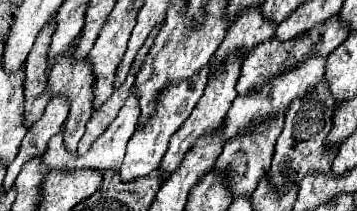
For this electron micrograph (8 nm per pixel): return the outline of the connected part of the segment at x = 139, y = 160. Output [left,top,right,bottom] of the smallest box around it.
[119,66,207,180]

